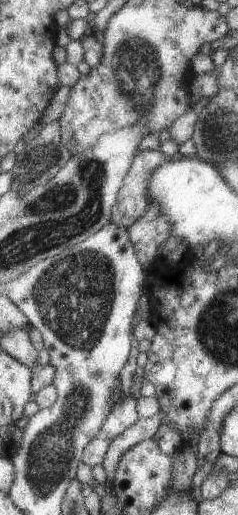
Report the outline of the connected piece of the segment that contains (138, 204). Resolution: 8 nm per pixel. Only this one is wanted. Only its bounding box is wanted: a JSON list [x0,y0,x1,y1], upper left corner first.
[109,150,165,229]

